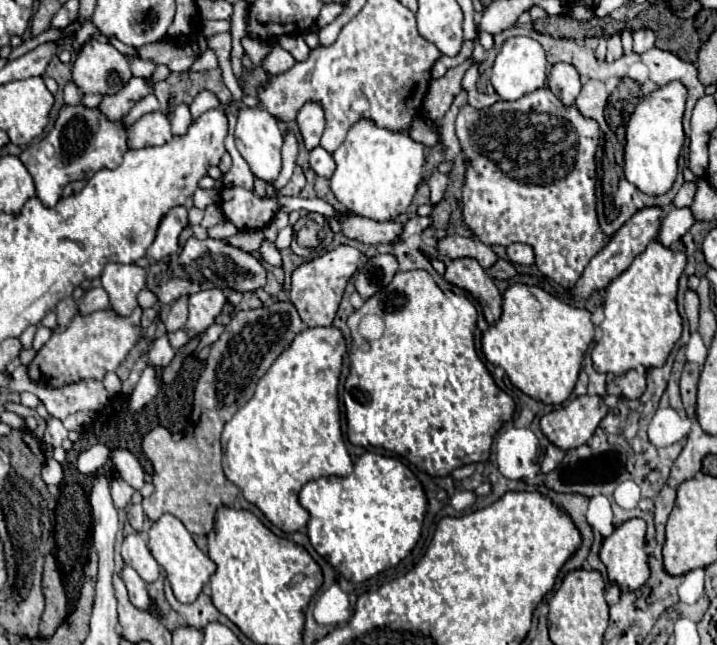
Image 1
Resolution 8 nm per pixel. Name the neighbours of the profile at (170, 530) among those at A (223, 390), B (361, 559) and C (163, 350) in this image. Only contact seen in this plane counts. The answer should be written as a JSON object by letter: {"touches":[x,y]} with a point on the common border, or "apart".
{"A":{"touches":[177,519]},"B":"apart","C":"apart"}

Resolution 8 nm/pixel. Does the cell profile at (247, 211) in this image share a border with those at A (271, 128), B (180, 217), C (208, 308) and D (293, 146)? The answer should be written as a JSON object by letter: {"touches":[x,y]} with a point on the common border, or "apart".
{"A":{"touches":[264,180]},"B":"apart","C":"apart","D":{"touches":[287,182]}}

